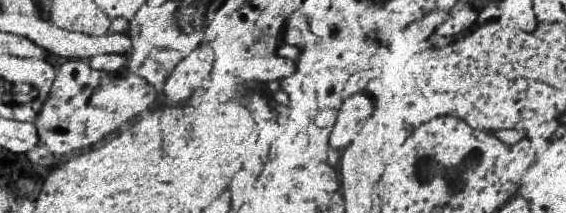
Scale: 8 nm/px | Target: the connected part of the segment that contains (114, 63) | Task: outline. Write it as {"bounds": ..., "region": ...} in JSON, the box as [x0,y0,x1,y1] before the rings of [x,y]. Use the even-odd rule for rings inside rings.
{"bounds":[91,53,127,71],"region":[[[109,53],[109,55],[91,57],[91,67],[99,69],[99,71],[117,71],[117,69],[121,69],[125,65],[127,65],[127,55]]]}

